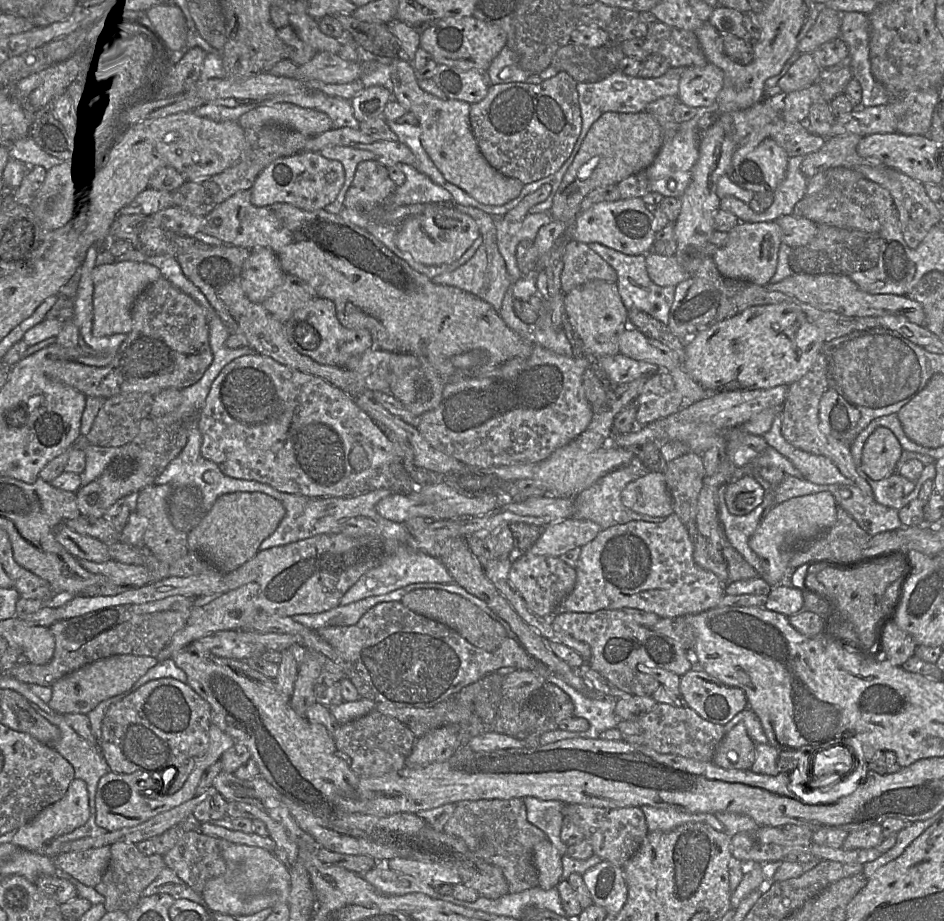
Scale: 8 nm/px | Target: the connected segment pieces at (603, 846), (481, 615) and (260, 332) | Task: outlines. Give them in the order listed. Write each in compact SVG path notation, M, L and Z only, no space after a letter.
M565 804L562 812L564 817L571 819L582 831L584 838L592 845L595 855L619 867L623 867L638 851L648 834L646 818L640 807L606 809Z
M421 589L407 593L400 602L411 611L450 627L472 645L486 651L496 650L508 637L500 622L460 595L442 590Z
M199 244L177 254L176 259L183 274L206 296L230 334L243 335L247 340L247 346L256 354L270 357L289 368L320 377L353 398L370 393L357 373L344 367L319 364L297 352L289 342L285 323L275 319L263 304L254 303L246 297L241 285L241 273L250 253L250 249L233 245Z

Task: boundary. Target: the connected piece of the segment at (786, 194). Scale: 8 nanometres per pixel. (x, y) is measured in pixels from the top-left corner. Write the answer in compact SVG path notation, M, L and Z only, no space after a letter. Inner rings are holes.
M803 156L789 157L785 178L773 193L773 202L762 213L754 213L747 222L771 222L791 215L795 205L805 197L807 177L801 171Z

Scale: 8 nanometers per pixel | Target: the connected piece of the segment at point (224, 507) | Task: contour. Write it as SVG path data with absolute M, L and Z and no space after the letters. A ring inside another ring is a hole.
M232 492L219 496L207 515L187 534L187 550L196 552L217 570L230 572L253 558L260 544L278 527L285 515L283 504L262 492Z

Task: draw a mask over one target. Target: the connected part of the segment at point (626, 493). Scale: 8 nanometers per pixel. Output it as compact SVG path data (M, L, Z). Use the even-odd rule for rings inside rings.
M649 472L630 482L621 493L622 503L639 514L664 517L674 513L664 473Z

